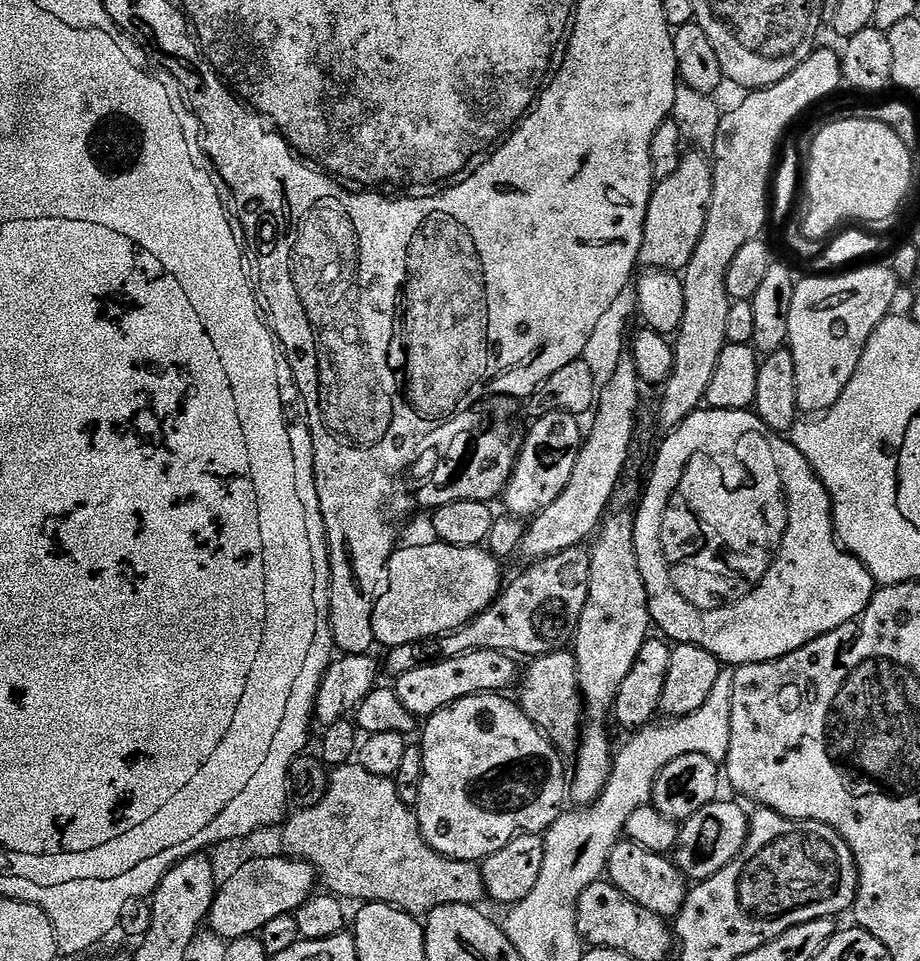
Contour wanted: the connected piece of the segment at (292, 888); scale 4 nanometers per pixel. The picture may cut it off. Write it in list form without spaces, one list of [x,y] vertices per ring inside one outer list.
[[[287,855],[280,856],[260,856],[257,860],[248,860],[228,881],[221,883],[216,890],[216,897],[212,903],[212,909],[208,912],[206,921],[207,927],[212,927],[224,942],[229,940],[237,940],[243,936],[254,936],[259,933],[261,928],[266,926],[266,922],[270,922],[270,918],[278,918],[278,914],[286,914],[287,912],[295,913],[308,901],[308,897],[313,895],[314,889],[317,887],[318,877],[314,869],[309,864],[305,864],[303,860],[289,858]]]

